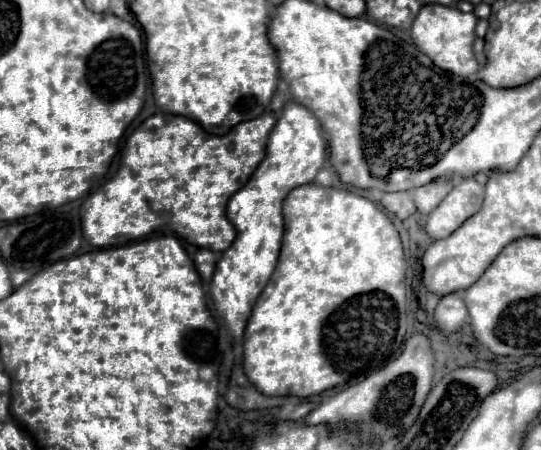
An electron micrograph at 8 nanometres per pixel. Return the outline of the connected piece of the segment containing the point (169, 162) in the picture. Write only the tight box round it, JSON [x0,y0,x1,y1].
[81,111,275,249]

